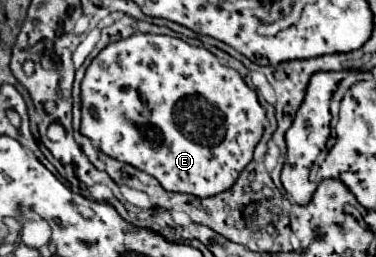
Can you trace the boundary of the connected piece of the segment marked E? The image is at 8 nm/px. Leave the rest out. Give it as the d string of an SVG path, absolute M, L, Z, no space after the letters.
M136 33L128 39L122 39L122 41L116 41L116 43L110 43L108 47L104 47L94 59L92 63L88 65L86 69L86 75L82 79L82 127L80 131L90 137L92 141L100 141L100 149L122 161L122 163L130 163L134 165L136 169L140 171L146 171L150 173L152 177L156 177L162 187L166 191L178 191L178 193L190 193L194 197L210 197L210 195L218 195L226 189L230 189L234 185L234 181L238 179L240 171L252 161L252 153L254 153L254 147L256 143L260 141L262 137L262 121L266 117L266 111L264 107L258 103L258 97L256 97L256 91L252 91L244 79L240 77L240 73L232 67L226 67L226 65L220 65L218 59L204 47L196 47L196 45L190 45L190 43L184 43L182 39L176 39L176 37L166 37L166 35L150 35L150 33Z

